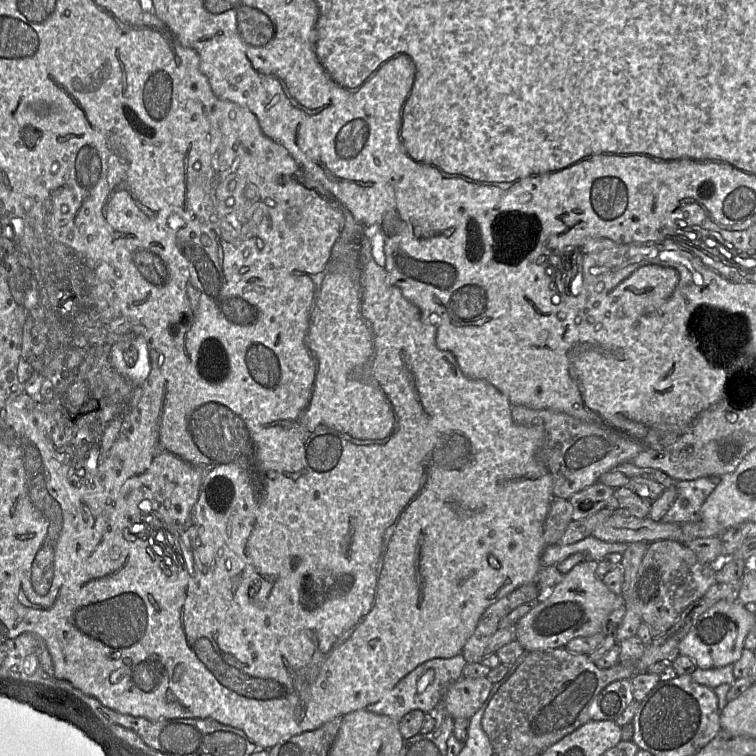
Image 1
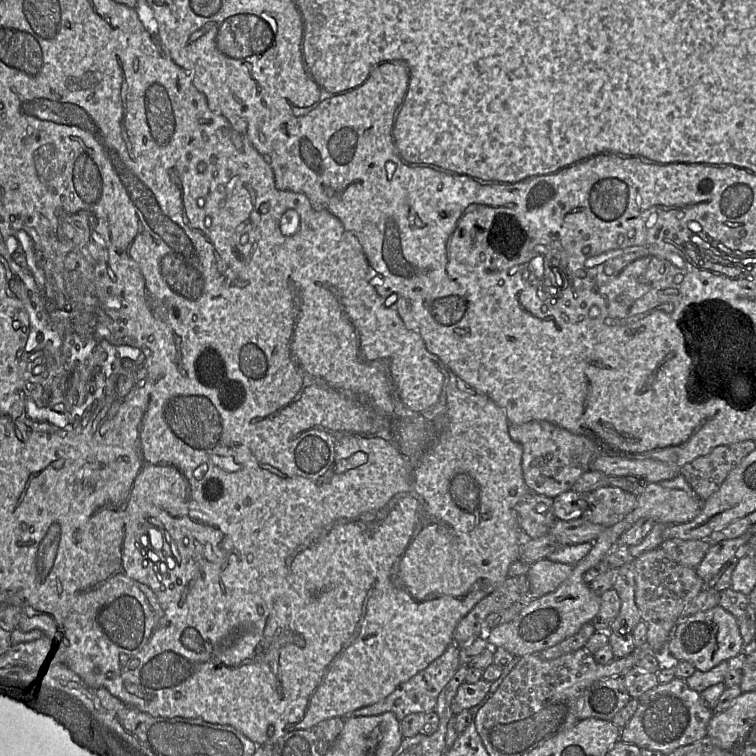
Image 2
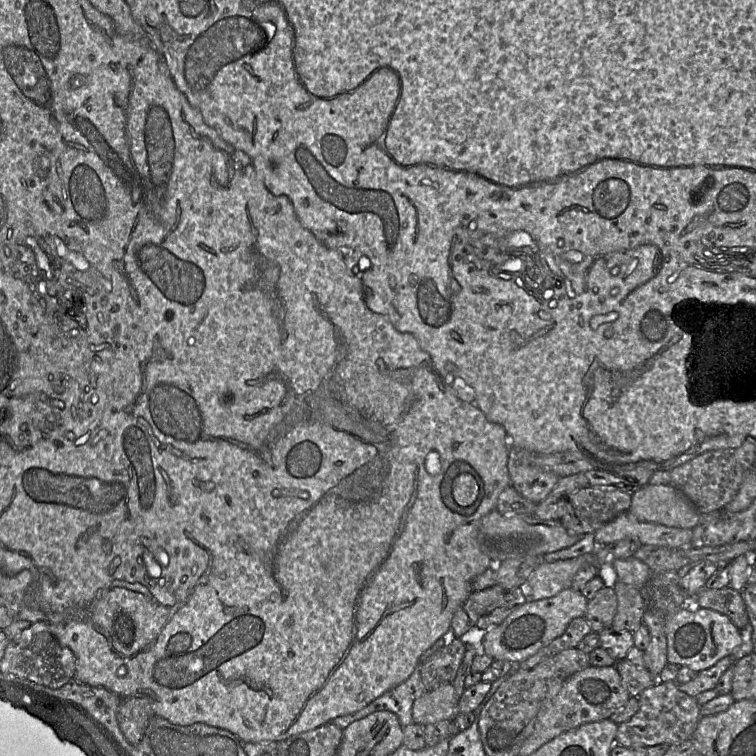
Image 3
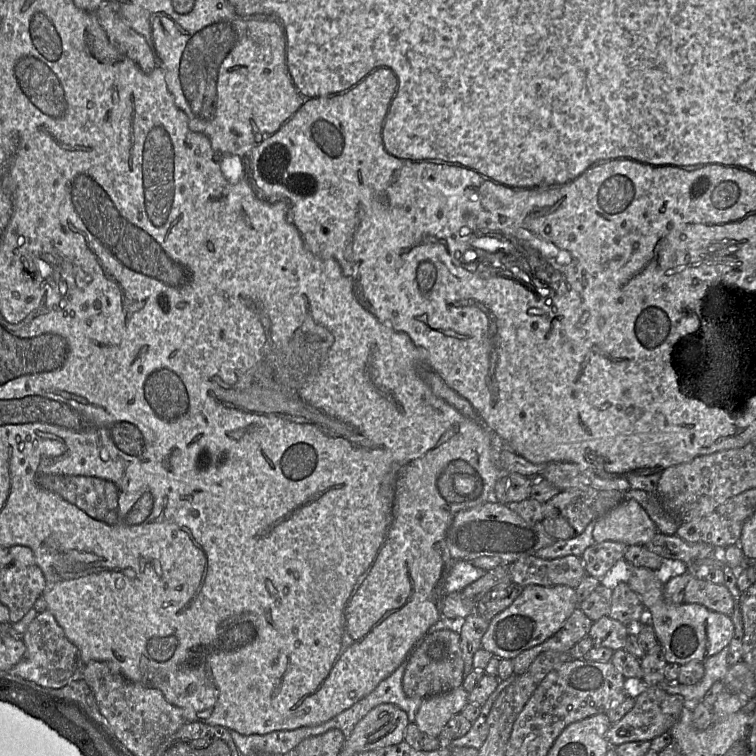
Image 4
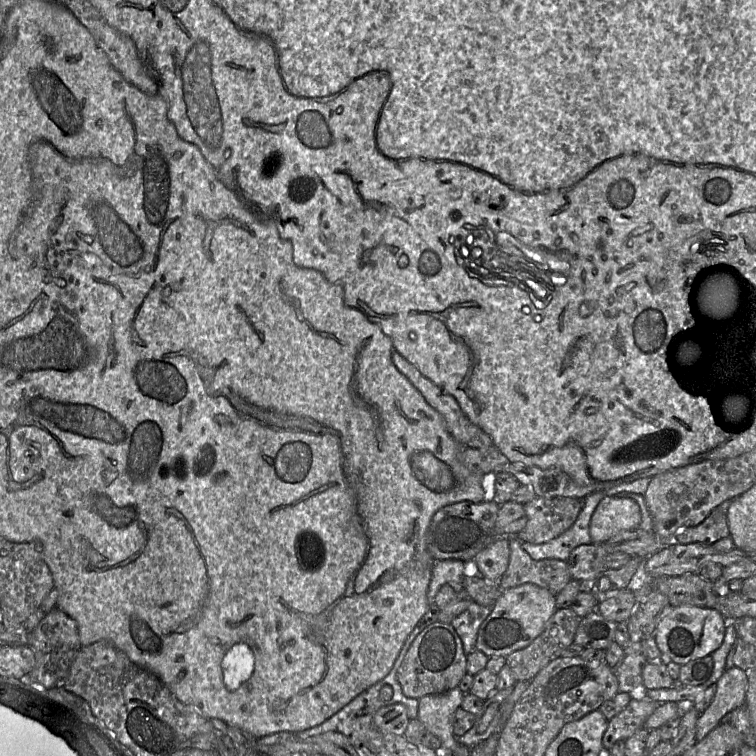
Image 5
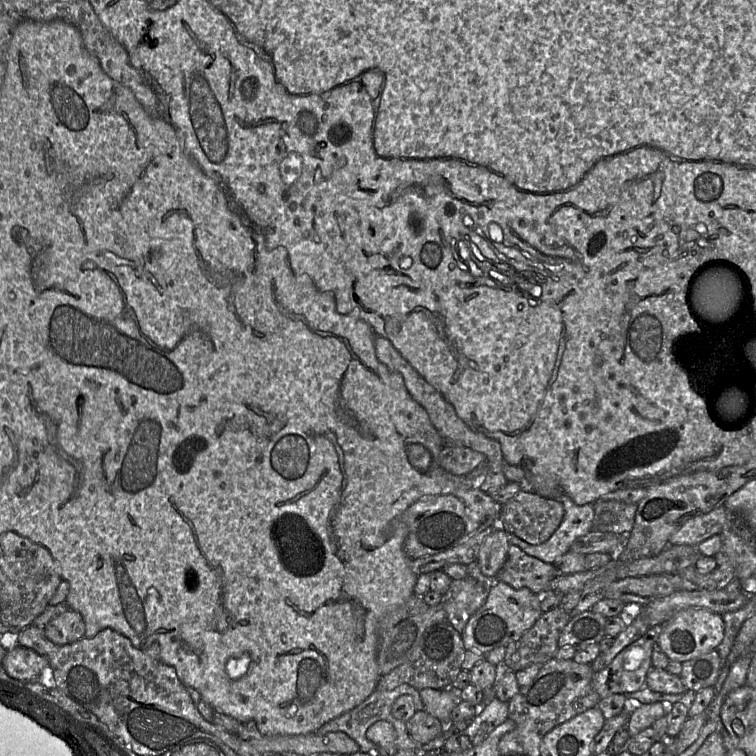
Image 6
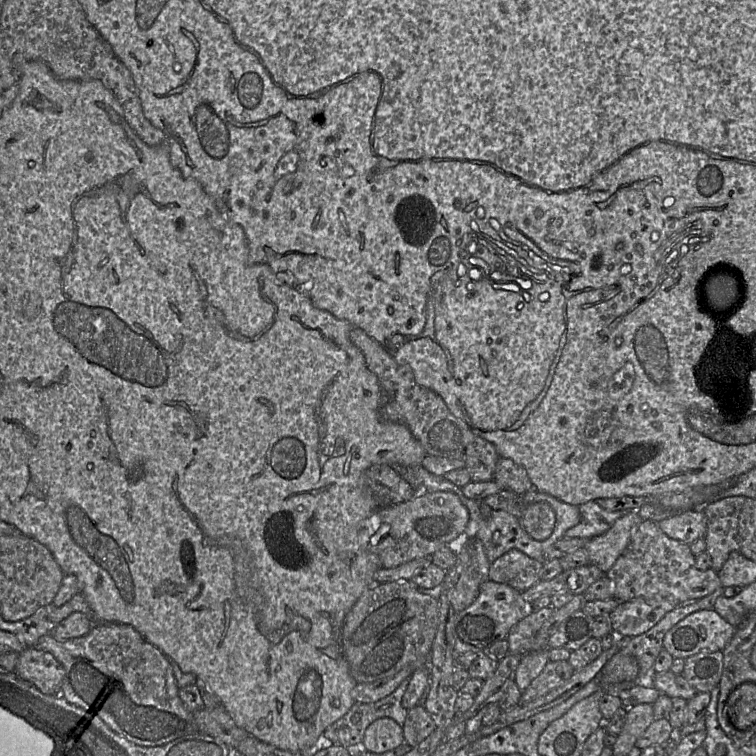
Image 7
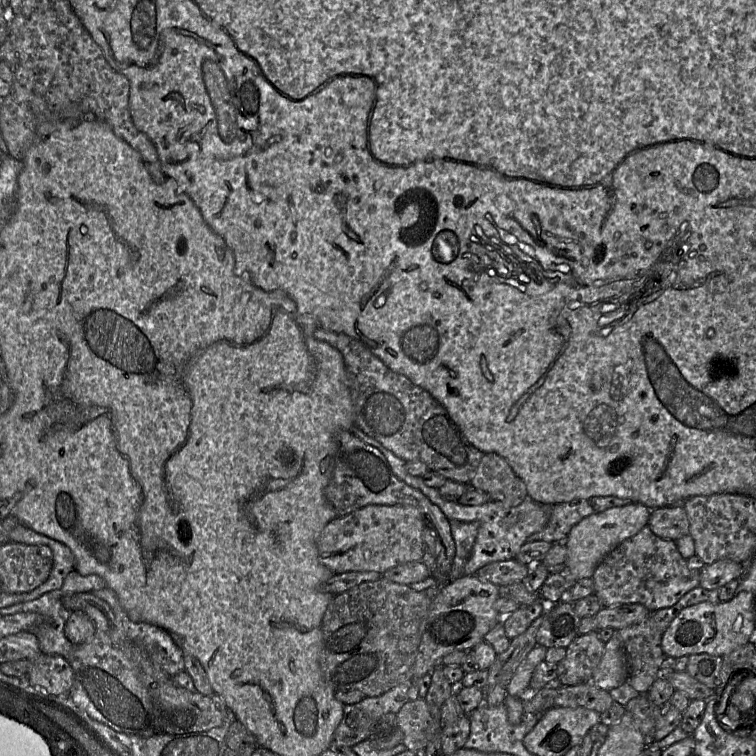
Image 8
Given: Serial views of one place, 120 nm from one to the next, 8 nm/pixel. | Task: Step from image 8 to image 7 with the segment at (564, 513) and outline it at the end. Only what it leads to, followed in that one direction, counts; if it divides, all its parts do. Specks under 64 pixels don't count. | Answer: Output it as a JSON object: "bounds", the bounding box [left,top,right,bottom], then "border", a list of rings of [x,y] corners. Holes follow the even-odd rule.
{"bounds":[565,500,628,538],"border":[[[595,500],[588,501],[578,506],[581,514],[580,522],[568,529],[565,538],[585,538],[604,534],[609,530],[615,521],[628,511],[609,511],[601,506]]]}

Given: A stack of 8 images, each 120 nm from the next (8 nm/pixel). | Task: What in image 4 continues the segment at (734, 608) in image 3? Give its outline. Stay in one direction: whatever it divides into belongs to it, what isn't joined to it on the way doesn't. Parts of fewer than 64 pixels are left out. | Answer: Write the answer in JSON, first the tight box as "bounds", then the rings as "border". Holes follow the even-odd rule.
{"bounds":[684,576,734,616],"border":[[[695,576],[687,584],[684,603],[702,604],[706,608],[731,616],[734,600],[724,584],[714,584]]]}

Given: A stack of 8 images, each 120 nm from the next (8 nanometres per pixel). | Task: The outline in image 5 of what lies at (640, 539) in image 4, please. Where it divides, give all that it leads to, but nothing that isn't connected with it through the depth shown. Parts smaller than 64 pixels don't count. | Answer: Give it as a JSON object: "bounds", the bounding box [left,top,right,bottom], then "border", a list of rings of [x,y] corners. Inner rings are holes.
{"bounds":[590,495,640,544],"border":[[[609,495],[592,516],[590,536],[593,543],[603,544],[621,531],[637,529],[640,523],[640,508],[634,500]]]}

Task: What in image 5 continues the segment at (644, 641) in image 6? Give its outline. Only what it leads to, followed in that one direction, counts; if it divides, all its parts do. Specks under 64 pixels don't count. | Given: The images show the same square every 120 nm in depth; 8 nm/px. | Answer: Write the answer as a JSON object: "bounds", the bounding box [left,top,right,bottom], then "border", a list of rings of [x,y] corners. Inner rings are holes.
{"bounds":[612,642,647,697],"border":[[[642,642],[623,648],[625,656],[623,660],[612,668],[618,679],[619,692],[627,692],[632,697],[643,696],[646,689],[643,686],[642,670],[647,663],[643,654]]]}

